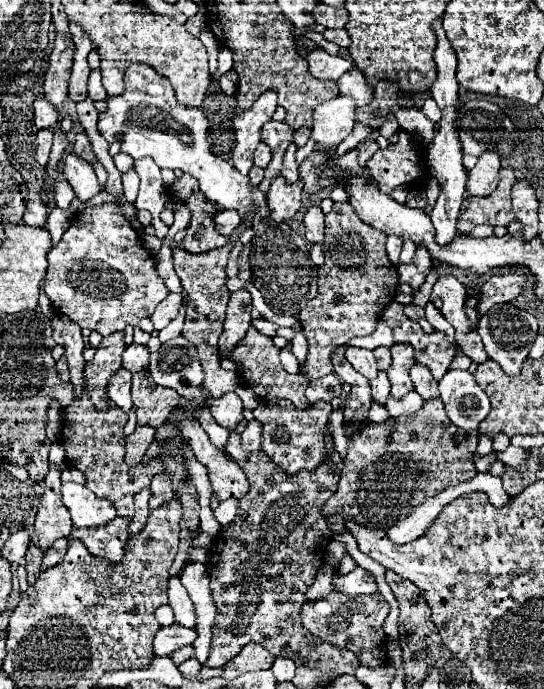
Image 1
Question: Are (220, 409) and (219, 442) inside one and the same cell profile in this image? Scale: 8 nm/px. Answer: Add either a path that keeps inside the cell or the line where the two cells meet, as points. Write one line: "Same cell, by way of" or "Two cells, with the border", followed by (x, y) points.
Two cells, with the border (207, 405), (211, 415), (213, 415), (213, 419), (221, 427), (230, 430)

